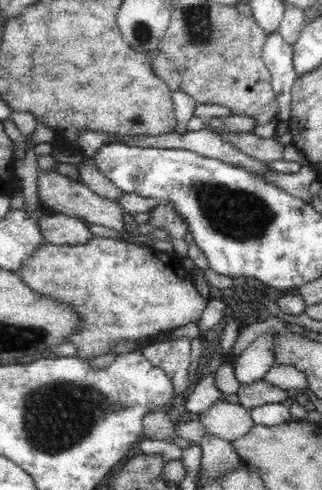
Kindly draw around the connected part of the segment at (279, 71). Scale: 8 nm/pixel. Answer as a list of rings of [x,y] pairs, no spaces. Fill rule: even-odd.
[[[279,31],[266,37],[263,46],[263,64],[271,76],[271,85],[279,104],[277,119],[290,120],[292,105],[291,92],[297,79],[293,65],[293,45],[288,44]]]

